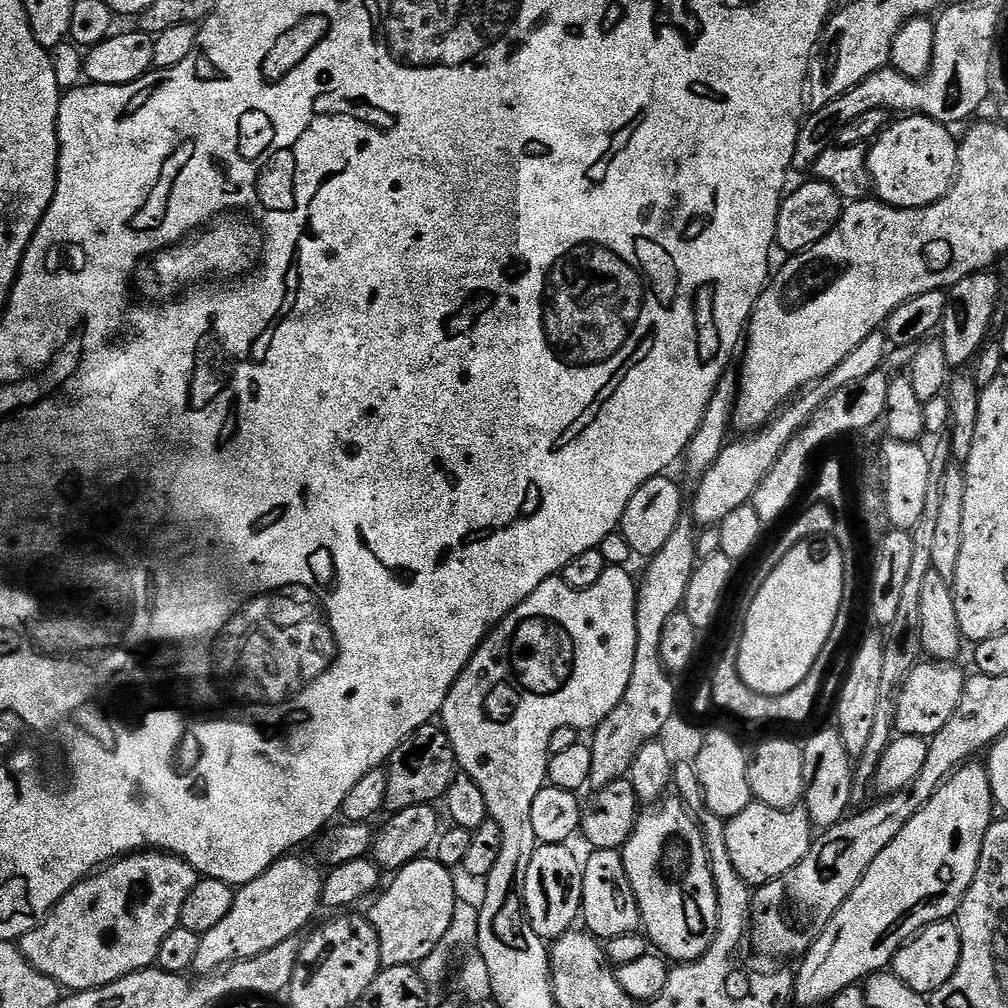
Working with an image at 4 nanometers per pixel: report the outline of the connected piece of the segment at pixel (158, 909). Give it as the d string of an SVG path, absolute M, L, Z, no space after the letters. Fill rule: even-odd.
M145 850L121 856L73 886L40 925L20 937L20 953L61 989L77 993L104 988L157 963L162 940L179 925L182 902L194 890L197 879L198 873L185 860L167 852Z

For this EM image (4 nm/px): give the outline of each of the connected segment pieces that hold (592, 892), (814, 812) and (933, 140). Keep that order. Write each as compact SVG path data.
M598 848L587 854L588 860L586 856L582 864L584 870L583 927L601 942L637 931L641 927L640 911L638 902L634 898L634 890L630 886L630 880L626 878L623 855L615 848L610 850Z
M828 726L821 732L816 732L808 741L803 741L804 775L806 787L804 790L803 807L808 809L808 817L817 829L833 828L839 820L849 815L848 803L854 797L854 760L848 755L846 746L842 746L842 738L835 727Z
M908 114L897 122L889 123L888 127L871 141L868 148L868 173L872 176L871 191L875 199L892 208L925 208L928 204L938 202L952 188L958 167L957 137L952 137L947 127L932 120L929 116Z

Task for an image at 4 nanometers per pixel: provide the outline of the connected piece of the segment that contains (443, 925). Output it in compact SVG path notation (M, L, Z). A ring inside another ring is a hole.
M421 858L410 862L406 867L395 873L389 879L392 881L389 882L388 889L386 889L386 884L383 891L371 901L371 904L373 903L372 909L367 909L366 915L378 934L380 962L384 968L406 966L407 964L417 966L442 942L446 930L450 929L450 922L458 901L456 880L452 876L455 876L453 869L442 866L435 858Z

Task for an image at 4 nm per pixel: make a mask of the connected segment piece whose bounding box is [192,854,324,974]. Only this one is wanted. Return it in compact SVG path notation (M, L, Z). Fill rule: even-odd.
M289 854L282 860L276 860L254 882L242 884L236 888L234 906L214 930L210 930L200 937L197 957L194 958L192 968L200 974L219 972L236 963L237 960L249 960L266 950L274 950L278 942L286 942L286 938L300 936L303 928L316 916L316 911L321 911L322 897L324 895L324 876L314 865L300 854Z

